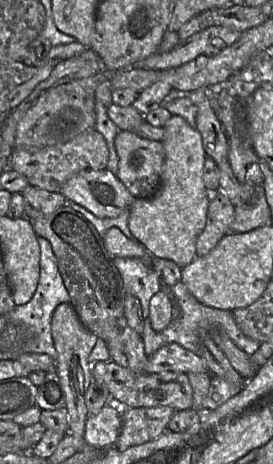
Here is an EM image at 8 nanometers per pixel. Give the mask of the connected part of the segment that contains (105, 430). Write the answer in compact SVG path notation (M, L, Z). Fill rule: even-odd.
M109 402L86 421L84 441L88 447L108 448L117 441L122 427L122 409Z

